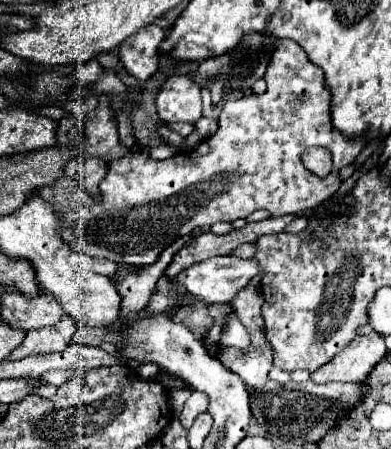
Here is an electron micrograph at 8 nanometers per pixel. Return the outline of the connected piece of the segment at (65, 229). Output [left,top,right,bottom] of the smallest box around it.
[31,39,365,265]

